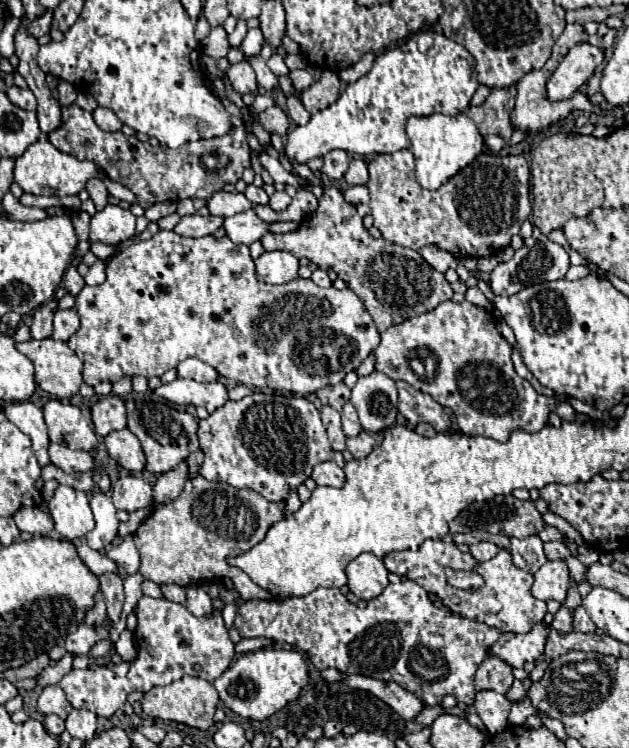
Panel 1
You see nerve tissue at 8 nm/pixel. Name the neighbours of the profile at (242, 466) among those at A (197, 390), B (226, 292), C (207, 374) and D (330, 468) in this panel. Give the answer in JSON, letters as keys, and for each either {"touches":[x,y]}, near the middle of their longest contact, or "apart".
{"A":{"touches":[220,407]},"B":{"touches":[281,391]},"C":"apart","D":{"touches":[319,463]}}

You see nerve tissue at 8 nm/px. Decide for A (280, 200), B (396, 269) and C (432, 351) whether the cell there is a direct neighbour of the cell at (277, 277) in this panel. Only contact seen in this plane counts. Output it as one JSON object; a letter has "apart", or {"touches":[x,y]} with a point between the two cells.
{"A":"apart","B":{"touches":[285,251]},"C":"apart"}

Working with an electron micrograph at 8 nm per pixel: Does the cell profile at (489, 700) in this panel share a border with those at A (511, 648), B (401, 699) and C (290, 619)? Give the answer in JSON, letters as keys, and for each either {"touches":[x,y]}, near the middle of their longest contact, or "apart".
{"A":"apart","B":"apart","C":{"touches":[474,700]}}

